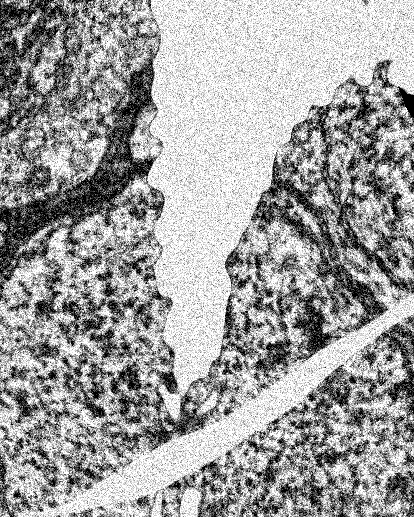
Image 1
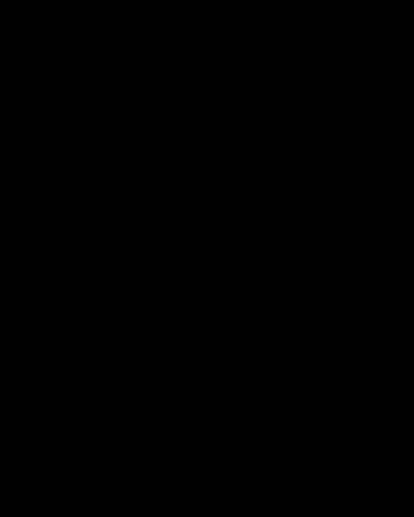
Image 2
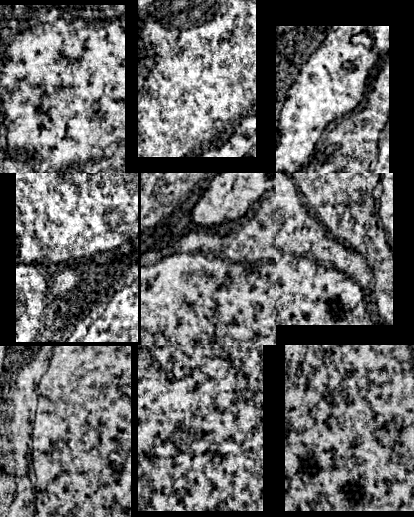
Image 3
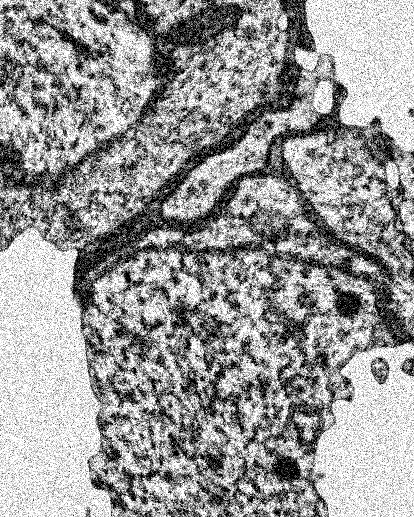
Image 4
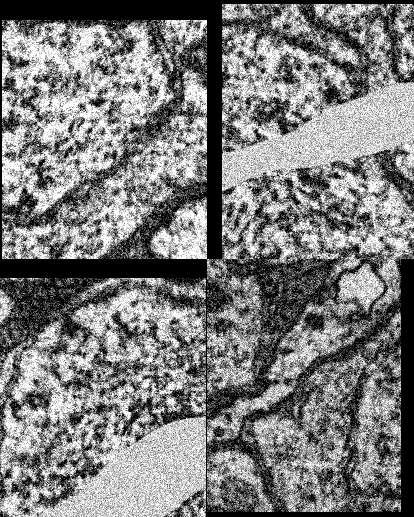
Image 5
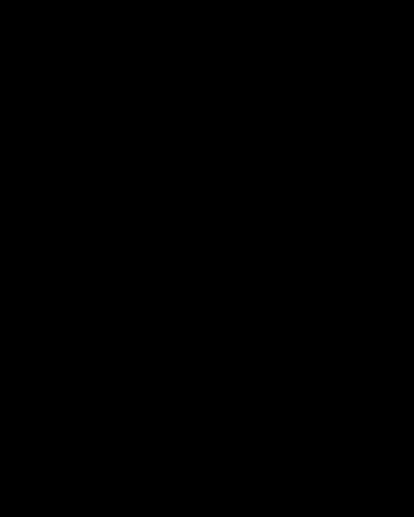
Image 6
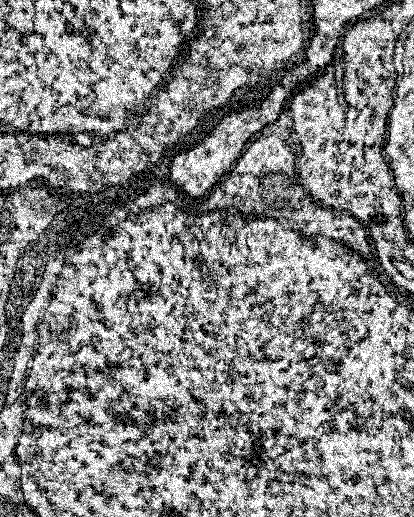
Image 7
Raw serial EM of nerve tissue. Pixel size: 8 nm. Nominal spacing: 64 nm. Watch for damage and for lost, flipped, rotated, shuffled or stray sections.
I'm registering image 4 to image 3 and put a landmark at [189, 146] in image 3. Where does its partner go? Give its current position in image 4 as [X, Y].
[189, 154]

